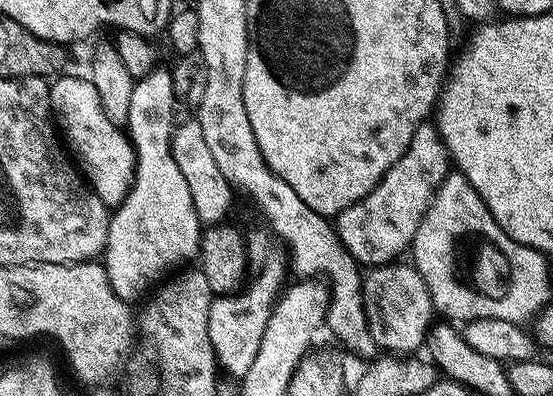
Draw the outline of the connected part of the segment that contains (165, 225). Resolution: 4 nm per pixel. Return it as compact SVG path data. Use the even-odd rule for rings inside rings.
M156 67L147 77L136 80L133 100L129 103L125 132L131 139L131 146L135 148L135 181L127 192L127 198L110 214L107 248L101 254L101 263L107 269L113 291L128 303L135 303L147 288L150 290L158 286L168 275L200 256L201 224L194 209L189 185L171 154L171 137L177 126L177 118L174 117L175 101L177 95L173 91L171 69Z

